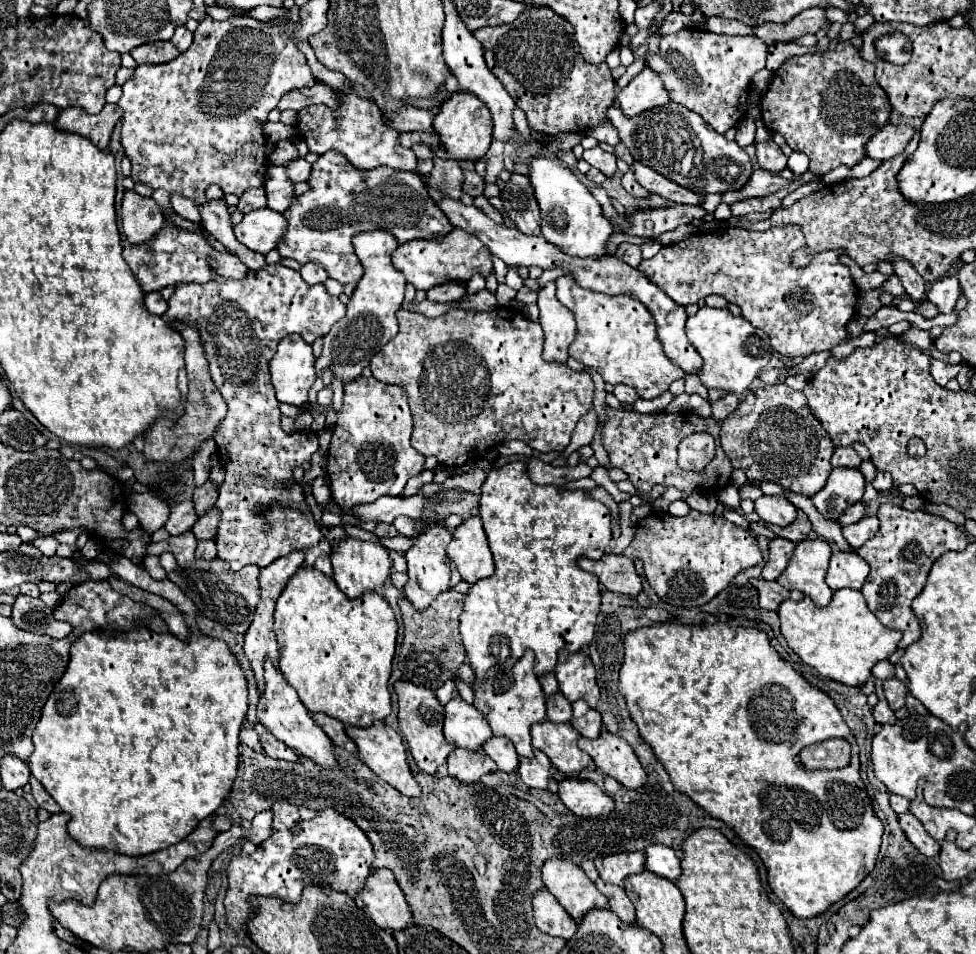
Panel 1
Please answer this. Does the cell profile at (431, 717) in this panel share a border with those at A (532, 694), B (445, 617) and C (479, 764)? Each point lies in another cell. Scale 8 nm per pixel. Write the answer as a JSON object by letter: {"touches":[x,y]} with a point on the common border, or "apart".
{"A":"apart","B":{"touches":[414,683]},"C":{"touches":[449,755]}}

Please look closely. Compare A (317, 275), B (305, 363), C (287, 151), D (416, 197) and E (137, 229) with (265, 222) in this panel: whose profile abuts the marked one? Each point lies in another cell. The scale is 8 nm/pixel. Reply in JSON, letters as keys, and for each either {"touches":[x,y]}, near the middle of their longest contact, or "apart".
{"A":"apart","B":"apart","C":"apart","D":{"touches":[285,229]},"E":"apart"}

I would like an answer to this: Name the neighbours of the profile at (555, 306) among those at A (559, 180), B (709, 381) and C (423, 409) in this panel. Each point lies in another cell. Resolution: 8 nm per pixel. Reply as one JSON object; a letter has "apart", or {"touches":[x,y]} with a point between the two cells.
{"A":"apart","B":"apart","C":{"touches":[543,346]}}

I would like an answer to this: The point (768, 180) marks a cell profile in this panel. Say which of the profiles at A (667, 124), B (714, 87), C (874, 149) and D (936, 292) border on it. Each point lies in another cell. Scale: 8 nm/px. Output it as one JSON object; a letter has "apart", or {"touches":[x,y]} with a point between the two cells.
{"A":{"touches":[742,186]},"B":"apart","C":"apart","D":"apart"}

